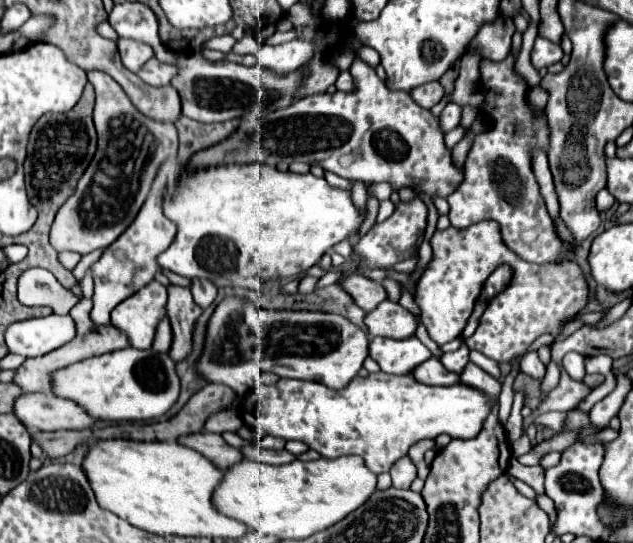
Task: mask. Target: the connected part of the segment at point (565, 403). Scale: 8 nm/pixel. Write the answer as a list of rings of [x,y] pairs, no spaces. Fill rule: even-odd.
[[[561,368],[561,380],[557,384],[557,388],[553,388],[549,392],[549,396],[543,400],[541,408],[533,411],[529,418],[524,418],[524,432],[535,418],[542,415],[543,412],[549,410],[571,410],[577,406],[579,400],[583,400],[589,394],[589,390],[583,386],[583,382],[575,382],[571,380],[565,370]]]

